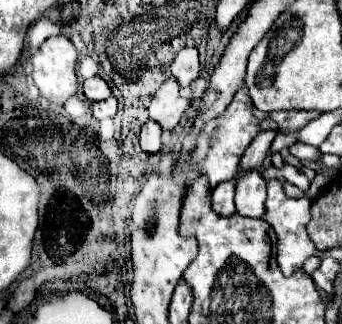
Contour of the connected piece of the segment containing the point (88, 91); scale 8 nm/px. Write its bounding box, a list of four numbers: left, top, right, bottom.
[83,75,111,101]

